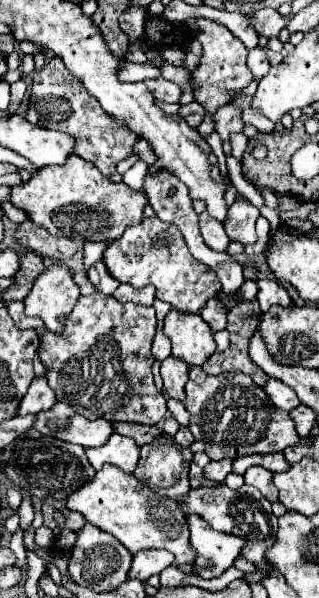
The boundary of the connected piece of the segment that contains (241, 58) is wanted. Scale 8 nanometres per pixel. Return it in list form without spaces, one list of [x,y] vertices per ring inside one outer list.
[[[199,17],[199,35],[197,35],[197,39],[203,45],[203,57],[201,57],[201,65],[193,71],[193,83],[195,83],[197,101],[201,105],[205,105],[205,109],[207,109],[207,115],[205,115],[203,123],[197,127],[197,131],[199,131],[201,137],[207,137],[213,131],[213,113],[215,113],[215,109],[233,101],[231,93],[245,89],[253,81],[253,75],[247,67],[247,49],[245,49],[245,45],[225,25]]]

